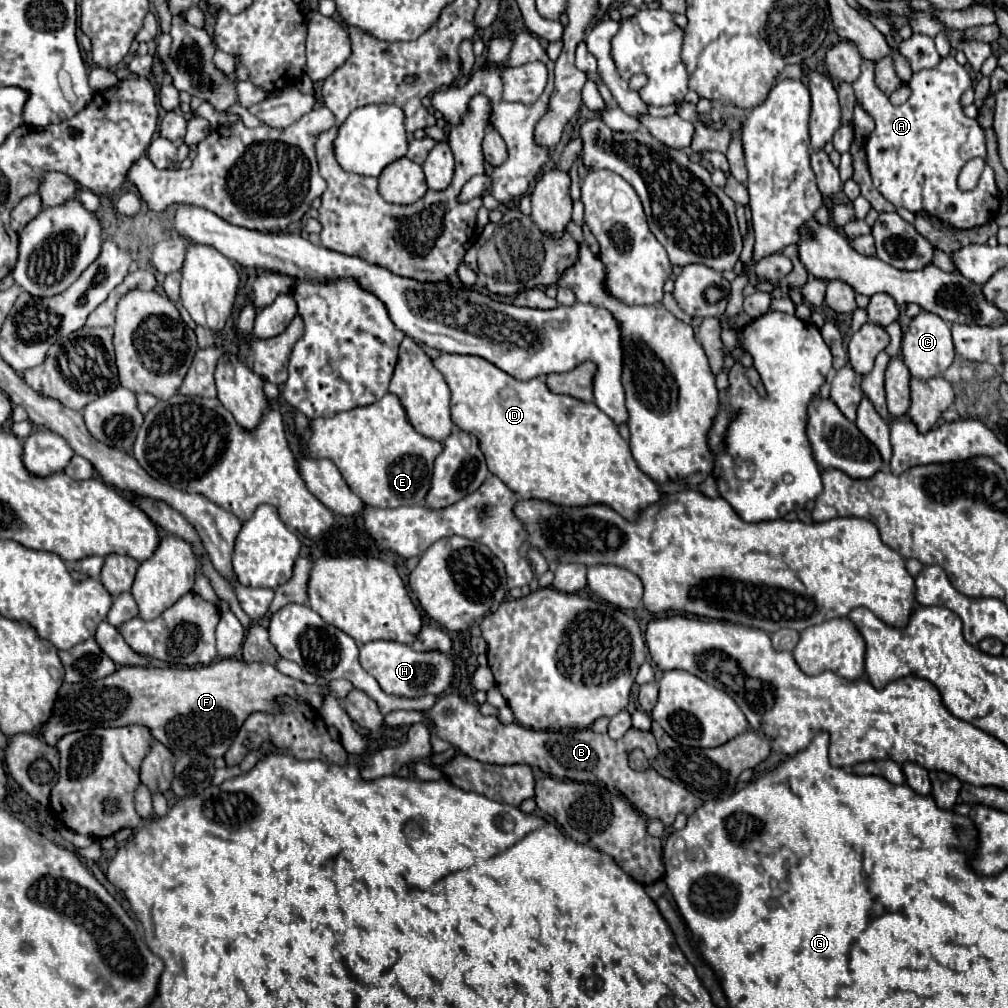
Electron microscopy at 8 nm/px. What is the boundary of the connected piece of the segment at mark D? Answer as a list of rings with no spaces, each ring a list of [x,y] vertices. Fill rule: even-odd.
[[[441,352],[439,358],[433,360],[433,366],[443,374],[451,390],[453,424],[463,432],[477,436],[489,472],[503,480],[519,498],[539,498],[563,506],[603,502],[627,520],[635,520],[649,504],[659,500],[661,492],[657,490],[657,482],[639,470],[629,444],[619,436],[617,426],[595,404],[553,394],[543,378],[519,382],[479,356]]]

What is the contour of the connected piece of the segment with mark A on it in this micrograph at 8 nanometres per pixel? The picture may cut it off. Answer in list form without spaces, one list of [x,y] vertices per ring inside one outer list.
[[[947,56],[939,66],[913,74],[911,96],[901,106],[893,106],[875,86],[873,70],[875,64],[863,60],[860,76],[853,82],[857,102],[875,120],[875,130],[863,146],[873,186],[895,208],[907,208],[913,214],[927,212],[959,230],[995,220],[1001,202],[991,166],[985,166],[975,190],[961,192],[957,188],[957,176],[965,162],[975,156],[987,158],[985,130],[977,120],[967,118],[961,106],[961,96],[971,86],[965,68],[953,56]]]

